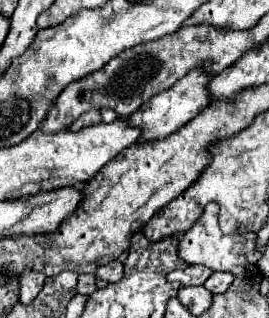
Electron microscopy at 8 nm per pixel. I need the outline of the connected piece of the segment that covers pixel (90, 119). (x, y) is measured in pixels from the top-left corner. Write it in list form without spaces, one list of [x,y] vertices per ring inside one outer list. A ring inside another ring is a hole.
[[[88,111],[88,113],[84,113],[82,117],[78,117],[74,123],[72,123],[72,131],[80,131],[80,129],[84,129],[84,127],[90,127],[90,125],[98,125],[98,123],[102,123],[102,115],[100,115],[100,111]]]

